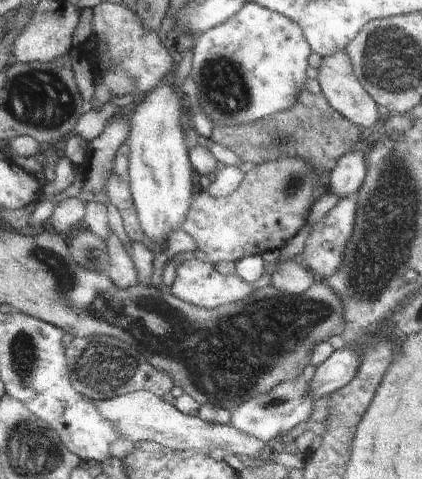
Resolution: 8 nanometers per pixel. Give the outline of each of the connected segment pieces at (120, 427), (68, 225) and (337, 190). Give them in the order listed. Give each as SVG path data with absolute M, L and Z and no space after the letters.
M135 391L110 400L92 400L92 406L116 426L120 439L129 441L153 441L171 450L213 451L225 449L236 456L246 455L253 460L265 448L266 442L248 436L242 430L236 430L231 424L215 424L202 420L198 415L189 416L178 411L149 391Z
M66 198L62 200L47 221L47 227L56 234L66 234L72 228L81 225L81 221L85 216L87 202L78 198Z
M361 144L338 158L335 168L332 168L329 175L327 192L336 194L340 199L355 197L364 183L365 176L366 150L365 145Z

